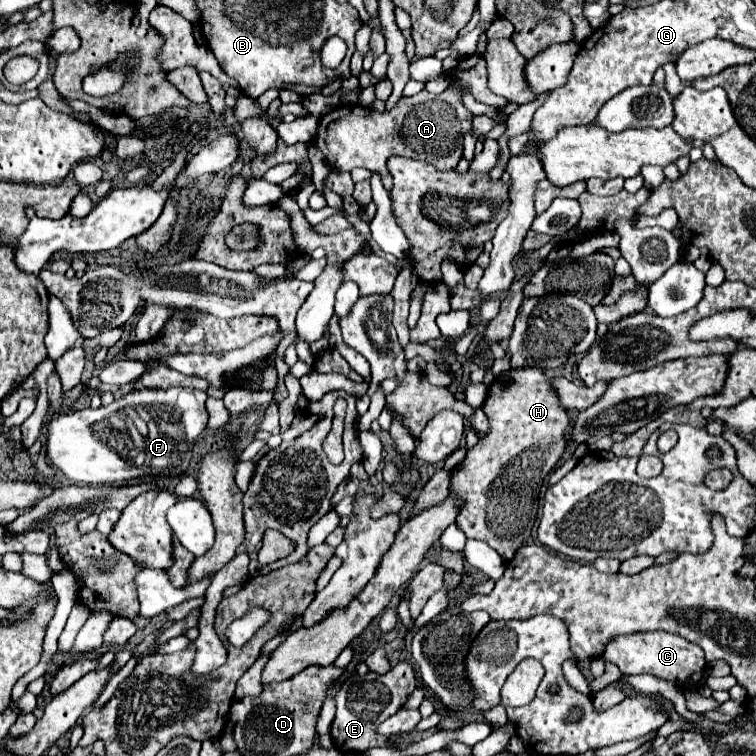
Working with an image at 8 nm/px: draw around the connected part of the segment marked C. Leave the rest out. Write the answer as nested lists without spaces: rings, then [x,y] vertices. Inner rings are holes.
[[[634,633],[628,637],[616,637],[616,641],[608,643],[608,649],[604,649],[602,657],[606,661],[612,661],[620,667],[620,671],[630,673],[630,675],[654,675],[660,677],[664,681],[674,683],[676,687],[680,687],[682,691],[688,691],[692,685],[690,677],[694,673],[702,673],[708,667],[708,661],[704,659],[704,651],[686,641],[680,635],[672,635],[672,633]]]

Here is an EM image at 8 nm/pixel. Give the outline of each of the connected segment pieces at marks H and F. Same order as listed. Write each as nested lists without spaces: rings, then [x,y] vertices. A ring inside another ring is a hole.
[[[512,369],[496,377],[490,385],[482,409],[486,411],[488,419],[492,419],[490,433],[486,435],[486,439],[478,441],[472,449],[468,449],[466,461],[452,469],[450,493],[462,499],[456,525],[466,533],[466,537],[486,541],[492,549],[500,553],[504,561],[510,561],[532,533],[542,483],[546,475],[556,467],[568,445],[570,417],[560,405],[556,391],[552,389],[544,373],[540,373],[540,369]]]
[[[56,375],[48,377],[52,419],[46,423],[46,457],[74,485],[102,485],[132,477],[184,475],[192,459],[194,439],[208,425],[208,393],[172,389],[130,389],[110,405],[82,411],[62,411],[64,393]]]

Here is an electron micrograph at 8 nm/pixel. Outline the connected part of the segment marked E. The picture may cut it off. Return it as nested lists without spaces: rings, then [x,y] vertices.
[[[408,663],[394,665],[388,673],[378,675],[368,671],[366,675],[342,675],[340,687],[336,693],[336,717],[332,721],[330,735],[338,751],[366,751],[370,747],[386,747],[390,741],[386,737],[376,735],[376,725],[396,713],[406,697],[416,687],[414,669]]]

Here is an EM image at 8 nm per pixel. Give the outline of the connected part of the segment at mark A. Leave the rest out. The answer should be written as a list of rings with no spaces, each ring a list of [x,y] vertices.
[[[468,55],[460,59],[458,65],[450,69],[450,73],[452,83],[444,93],[432,95],[428,91],[420,91],[412,97],[402,97],[392,111],[376,113],[374,109],[362,105],[336,107],[334,111],[320,117],[314,145],[324,153],[332,169],[352,171],[354,167],[364,167],[380,173],[386,191],[392,189],[392,177],[386,169],[386,159],[390,155],[420,159],[434,165],[438,171],[456,169],[458,161],[462,159],[464,137],[472,131],[474,119],[474,115],[462,103],[462,93],[468,91],[476,101],[498,108],[506,107],[508,101],[488,89],[486,61],[482,55]]]

